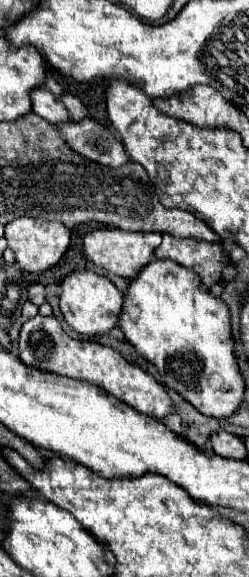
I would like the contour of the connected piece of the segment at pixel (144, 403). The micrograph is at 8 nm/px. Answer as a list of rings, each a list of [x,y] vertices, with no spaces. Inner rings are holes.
[[[37,314],[35,318],[31,318],[23,324],[21,334],[19,334],[19,358],[33,368],[95,384],[95,386],[103,388],[107,394],[121,400],[123,404],[135,408],[141,414],[147,414],[151,418],[161,420],[173,410],[169,394],[153,376],[143,372],[139,366],[129,364],[117,350],[113,350],[109,346],[103,346],[93,340],[69,338],[53,316],[45,318],[45,316]]]

